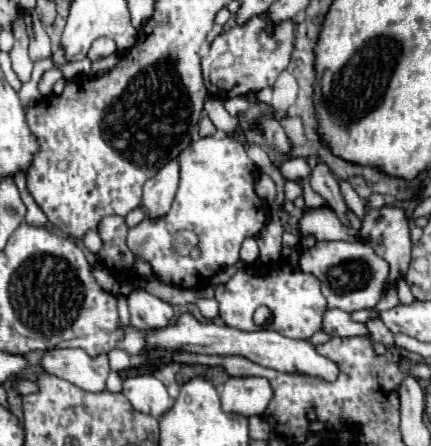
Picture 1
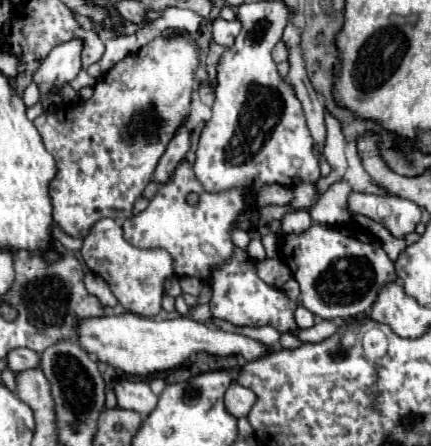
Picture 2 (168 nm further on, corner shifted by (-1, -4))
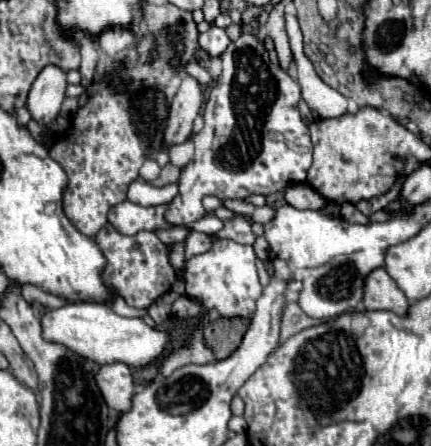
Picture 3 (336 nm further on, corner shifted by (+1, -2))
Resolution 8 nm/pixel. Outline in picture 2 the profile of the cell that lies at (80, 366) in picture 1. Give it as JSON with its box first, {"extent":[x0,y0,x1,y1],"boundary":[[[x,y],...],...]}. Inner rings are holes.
{"extent":[7,348,41,372],"boundary":[[[17,348],[7,354],[7,362],[13,372],[23,372],[29,368],[39,368],[41,356],[39,356],[39,352],[33,352],[27,348]]]}

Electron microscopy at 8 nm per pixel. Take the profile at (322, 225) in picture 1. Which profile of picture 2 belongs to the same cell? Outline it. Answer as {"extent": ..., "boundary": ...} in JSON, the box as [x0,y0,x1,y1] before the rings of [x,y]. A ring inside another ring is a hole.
{"extent":[283,210,313,234],"boundary":[[[295,210],[283,216],[283,234],[301,234],[313,226],[313,218],[307,210]]]}

